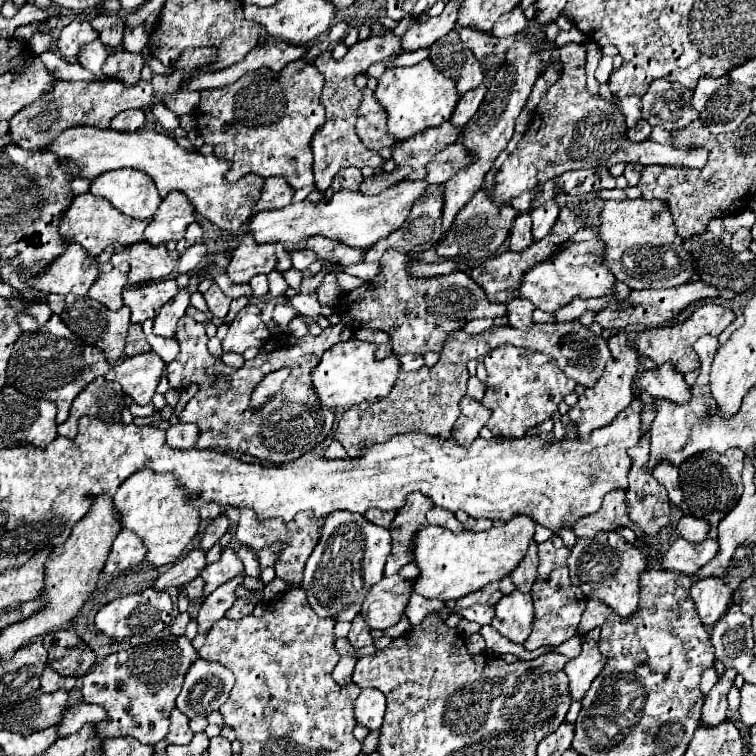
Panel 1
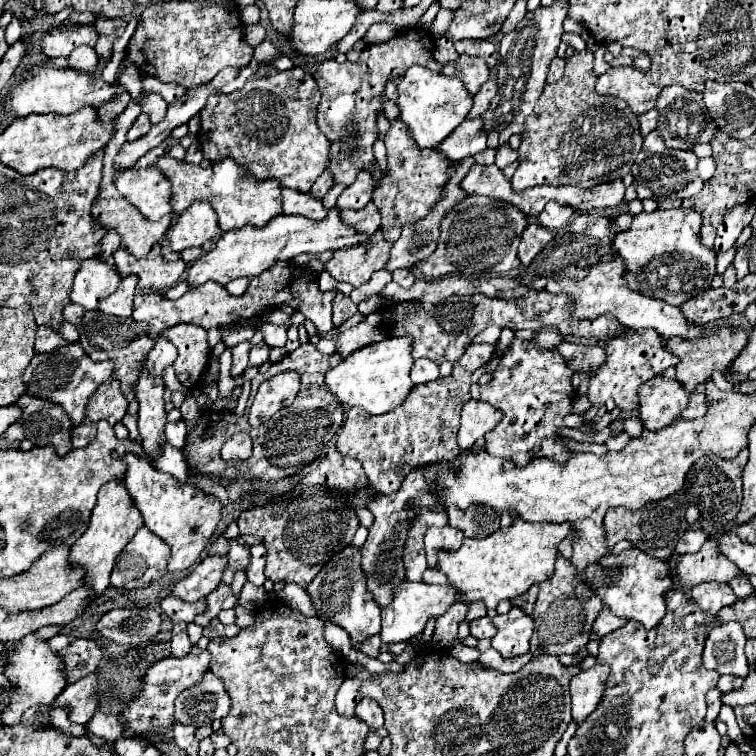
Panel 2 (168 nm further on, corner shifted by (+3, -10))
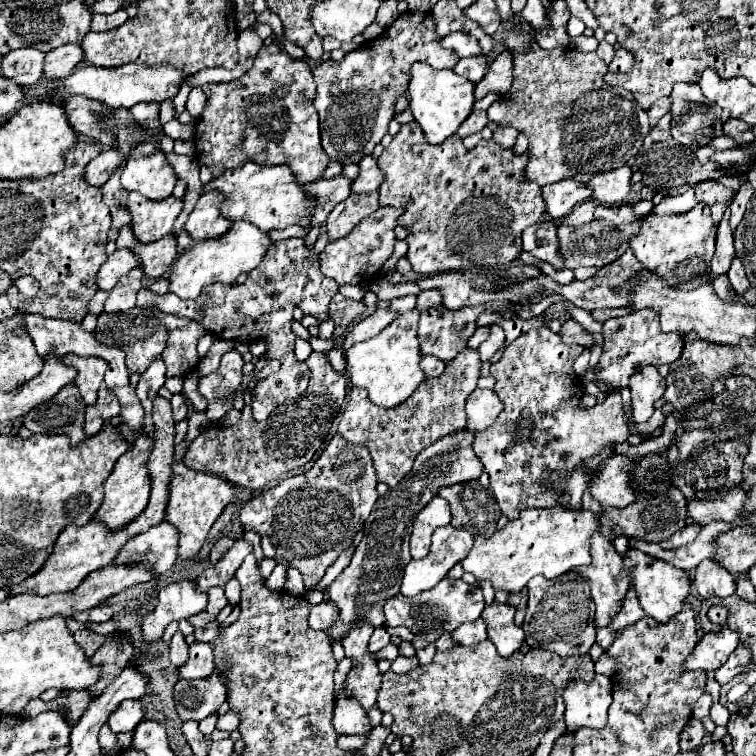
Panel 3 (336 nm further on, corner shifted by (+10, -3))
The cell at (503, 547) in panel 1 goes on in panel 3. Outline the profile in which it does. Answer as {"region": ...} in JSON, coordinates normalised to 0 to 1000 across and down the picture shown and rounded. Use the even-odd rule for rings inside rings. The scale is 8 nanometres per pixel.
{"region":[[[733,669],[733,672],[706,672],[706,675],[693,675],[688,677],[685,688],[672,690],[672,696],[667,701],[659,701],[651,712],[640,712],[632,709],[627,714],[627,722],[619,733],[616,741],[611,741],[608,746],[614,749],[616,757],[627,759],[635,767],[648,767],[653,780],[669,780],[669,783],[688,783],[698,767],[709,759],[717,759],[720,765],[738,765],[743,759],[757,757],[759,751],[767,749],[778,749],[780,746],[780,712],[783,704],[788,704],[794,696],[788,680],[783,675],[749,675]]]}

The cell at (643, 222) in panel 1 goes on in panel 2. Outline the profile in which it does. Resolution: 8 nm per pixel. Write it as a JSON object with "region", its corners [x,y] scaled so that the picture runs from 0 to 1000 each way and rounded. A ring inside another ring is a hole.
{"region":[[[869,276],[864,282],[837,284],[837,295],[829,306],[821,306],[811,316],[811,329],[824,340],[827,361],[824,372],[837,382],[856,393],[869,393],[888,403],[901,403],[927,385],[940,380],[940,369],[946,364],[946,332],[935,329],[925,319],[925,298],[927,284],[914,276]]]}

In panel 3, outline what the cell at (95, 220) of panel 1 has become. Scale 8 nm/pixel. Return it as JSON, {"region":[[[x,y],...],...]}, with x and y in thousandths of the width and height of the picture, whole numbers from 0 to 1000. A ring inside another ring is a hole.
{"region":[[[185,254],[169,257],[169,278],[175,283],[177,312],[185,320],[204,320],[228,307],[230,291],[241,280],[243,265],[238,262],[217,262],[217,265],[196,265],[185,259]]]}

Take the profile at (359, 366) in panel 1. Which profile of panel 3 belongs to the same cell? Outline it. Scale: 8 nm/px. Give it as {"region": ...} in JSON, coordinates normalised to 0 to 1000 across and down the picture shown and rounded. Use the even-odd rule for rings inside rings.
{"region":[[[542,410],[526,418],[513,434],[500,444],[468,455],[458,463],[458,489],[463,508],[471,513],[484,513],[489,529],[505,540],[529,537],[563,500],[556,487],[556,452],[553,452],[553,418],[556,410]]]}

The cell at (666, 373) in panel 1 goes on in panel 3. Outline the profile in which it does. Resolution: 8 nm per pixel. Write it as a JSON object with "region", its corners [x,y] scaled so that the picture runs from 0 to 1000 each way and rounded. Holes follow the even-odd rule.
{"region":[[[854,484],[833,497],[833,534],[839,545],[839,558],[854,558],[865,545],[865,532],[876,526],[881,516],[881,503],[873,497],[868,484]]]}

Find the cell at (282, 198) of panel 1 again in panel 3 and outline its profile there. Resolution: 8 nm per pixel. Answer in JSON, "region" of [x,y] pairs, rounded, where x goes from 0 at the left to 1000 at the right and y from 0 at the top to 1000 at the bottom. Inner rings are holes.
{"region":[[[452,230],[442,235],[426,235],[402,246],[402,251],[418,262],[413,296],[429,296],[434,283],[442,278],[442,272],[466,257],[463,246],[466,246],[466,238]]]}

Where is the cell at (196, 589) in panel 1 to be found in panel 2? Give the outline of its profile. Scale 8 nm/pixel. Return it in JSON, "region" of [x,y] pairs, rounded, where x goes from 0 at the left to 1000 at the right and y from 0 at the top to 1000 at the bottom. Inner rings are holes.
{"region":[[[218,790],[213,795],[213,806],[216,806],[216,811],[224,813],[224,819],[229,824],[234,824],[234,821],[253,824],[258,819],[258,813],[271,806],[271,792],[263,792],[258,798],[247,798],[247,795],[239,795],[231,790]]]}

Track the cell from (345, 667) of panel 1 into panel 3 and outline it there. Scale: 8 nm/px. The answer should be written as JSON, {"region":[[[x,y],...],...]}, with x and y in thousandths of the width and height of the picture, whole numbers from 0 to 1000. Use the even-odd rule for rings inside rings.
{"region":[[[455,915],[444,926],[442,963],[447,971],[476,971],[476,974],[489,974],[492,966],[484,939],[476,937],[474,926],[460,923]]]}

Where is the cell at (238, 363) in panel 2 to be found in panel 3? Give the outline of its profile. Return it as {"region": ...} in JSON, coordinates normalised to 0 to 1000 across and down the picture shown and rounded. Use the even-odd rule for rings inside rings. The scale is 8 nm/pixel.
{"region":[[[315,463],[299,466],[286,492],[265,500],[262,519],[275,529],[275,556],[288,558],[302,542],[307,542],[312,519],[320,511],[323,476]]]}

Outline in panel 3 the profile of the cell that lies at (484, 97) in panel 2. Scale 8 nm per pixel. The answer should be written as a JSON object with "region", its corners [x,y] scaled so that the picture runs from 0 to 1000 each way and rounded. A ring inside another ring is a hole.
{"region":[[[667,66],[646,90],[643,101],[630,111],[630,130],[640,130],[646,122],[669,124],[677,111],[677,69]]]}

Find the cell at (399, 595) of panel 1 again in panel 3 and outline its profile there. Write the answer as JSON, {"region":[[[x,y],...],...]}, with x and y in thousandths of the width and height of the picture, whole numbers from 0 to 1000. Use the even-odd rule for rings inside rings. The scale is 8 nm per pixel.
{"region":[[[587,765],[582,767],[571,780],[563,780],[553,788],[537,791],[532,786],[519,788],[508,799],[511,812],[511,828],[537,828],[545,839],[563,839],[571,833],[579,836],[601,836],[614,823],[627,823],[635,817],[643,796],[638,788],[638,780],[630,772],[616,772],[614,767],[598,767]]]}

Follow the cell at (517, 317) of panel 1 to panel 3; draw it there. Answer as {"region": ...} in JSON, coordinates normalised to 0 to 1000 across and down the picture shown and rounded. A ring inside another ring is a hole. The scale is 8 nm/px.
{"region":[[[762,423],[746,426],[741,444],[743,444],[746,452],[754,452],[754,455],[759,452],[759,455],[767,455],[767,458],[772,458],[772,460],[783,460],[783,458],[788,455],[783,439],[772,437],[772,431],[767,431]]]}

